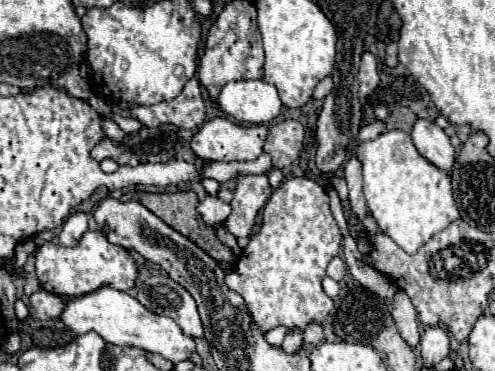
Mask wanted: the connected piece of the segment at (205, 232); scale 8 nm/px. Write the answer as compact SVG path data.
M133 192L133 198L139 200L145 208L149 208L157 218L161 218L165 224L169 224L173 230L177 230L179 234L187 236L191 242L195 242L203 252L207 252L211 258L215 258L217 262L223 264L235 264L237 256L233 254L233 250L229 250L223 242L219 242L215 230L211 226L207 226L199 212L197 212L197 204L199 198L195 192L173 192L173 194L145 194L145 192Z

